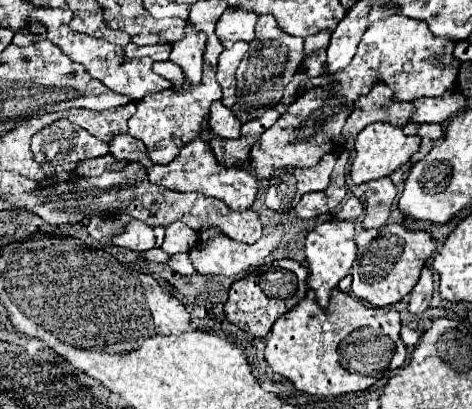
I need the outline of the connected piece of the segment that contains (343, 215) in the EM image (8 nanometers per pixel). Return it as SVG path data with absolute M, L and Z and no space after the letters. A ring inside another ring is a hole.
M350 197L346 203L344 203L344 207L338 211L338 215L336 215L336 219L350 219L350 221L354 221L354 219L358 219L358 215L362 213L362 203L356 199L356 197Z

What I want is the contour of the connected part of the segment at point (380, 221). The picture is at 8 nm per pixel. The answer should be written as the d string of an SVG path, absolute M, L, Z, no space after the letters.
M390 177L370 181L366 189L366 201L364 201L364 229L380 229L386 225L386 219L390 215L392 201L396 197L396 187L390 181Z

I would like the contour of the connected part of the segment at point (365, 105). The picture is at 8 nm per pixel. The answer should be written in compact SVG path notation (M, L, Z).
M376 83L372 91L364 97L360 97L354 103L352 115L346 119L342 137L344 137L344 149L352 151L356 135L370 123L386 121L396 127L406 127L410 123L410 117L414 113L412 103L400 103L392 97L392 89L384 83Z

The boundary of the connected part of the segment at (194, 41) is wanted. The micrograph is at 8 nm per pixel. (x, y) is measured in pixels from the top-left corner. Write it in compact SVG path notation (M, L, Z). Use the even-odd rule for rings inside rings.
M186 23L184 39L172 45L170 59L182 67L186 79L192 85L200 83L202 65L204 65L204 51L206 51L206 33L194 29L192 23Z

